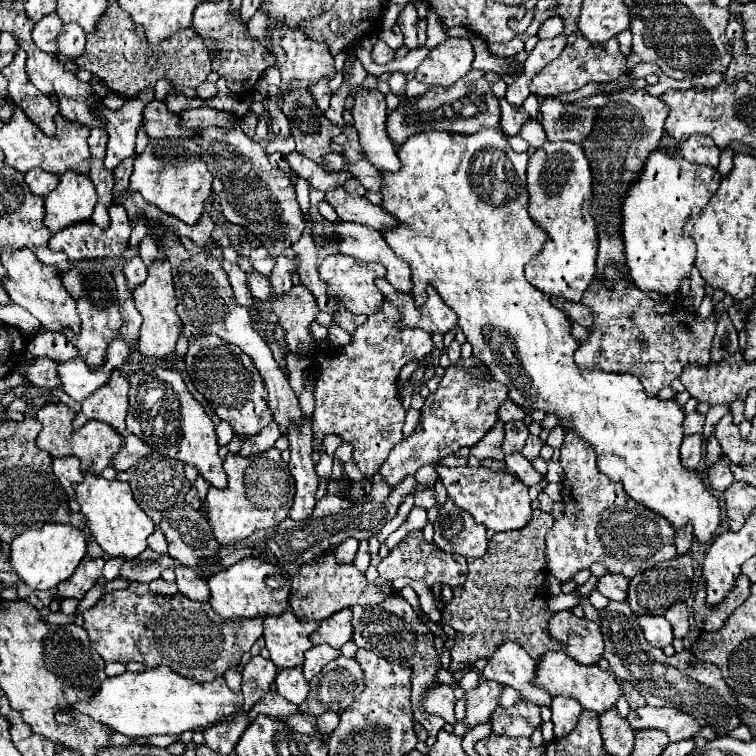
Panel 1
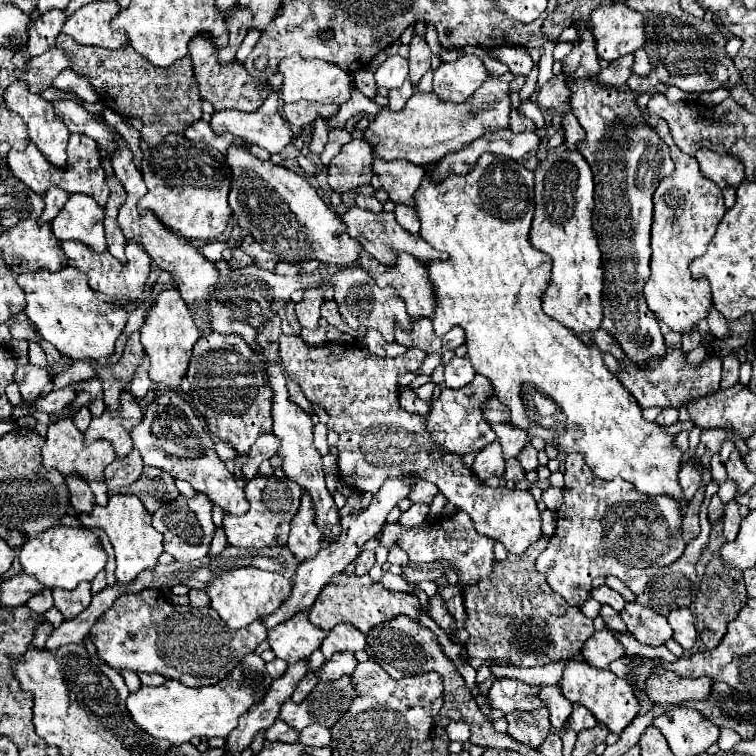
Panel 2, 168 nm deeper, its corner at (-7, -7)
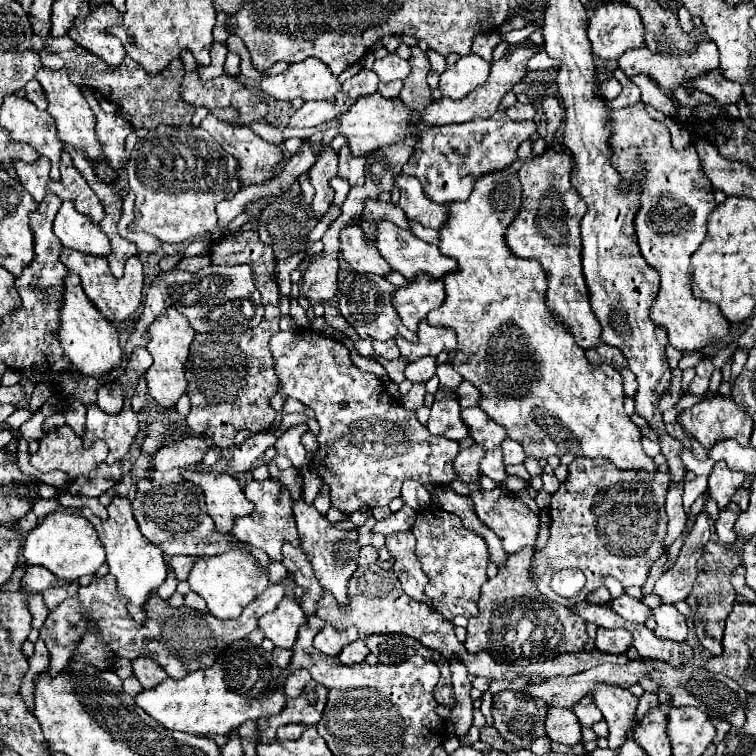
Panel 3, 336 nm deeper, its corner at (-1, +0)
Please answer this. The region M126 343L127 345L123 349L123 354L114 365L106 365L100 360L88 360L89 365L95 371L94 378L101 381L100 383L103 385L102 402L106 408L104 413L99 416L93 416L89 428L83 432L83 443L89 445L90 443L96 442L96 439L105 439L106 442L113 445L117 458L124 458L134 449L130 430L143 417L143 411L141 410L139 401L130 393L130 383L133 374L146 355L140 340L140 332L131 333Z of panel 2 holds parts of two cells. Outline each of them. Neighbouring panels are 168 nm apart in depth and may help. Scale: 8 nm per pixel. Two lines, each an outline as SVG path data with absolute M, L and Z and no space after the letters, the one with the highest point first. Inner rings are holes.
M140 332L131 333L126 343L123 354L114 365L106 365L100 360L88 360L95 371L94 378L103 385L102 402L110 410L120 407L121 393L130 391L133 374L146 355L140 340Z
M123 391L118 409L105 408L104 413L93 416L89 428L83 432L83 443L89 445L96 442L96 439L105 439L113 445L117 458L127 456L134 449L130 430L143 417L139 404L130 391Z

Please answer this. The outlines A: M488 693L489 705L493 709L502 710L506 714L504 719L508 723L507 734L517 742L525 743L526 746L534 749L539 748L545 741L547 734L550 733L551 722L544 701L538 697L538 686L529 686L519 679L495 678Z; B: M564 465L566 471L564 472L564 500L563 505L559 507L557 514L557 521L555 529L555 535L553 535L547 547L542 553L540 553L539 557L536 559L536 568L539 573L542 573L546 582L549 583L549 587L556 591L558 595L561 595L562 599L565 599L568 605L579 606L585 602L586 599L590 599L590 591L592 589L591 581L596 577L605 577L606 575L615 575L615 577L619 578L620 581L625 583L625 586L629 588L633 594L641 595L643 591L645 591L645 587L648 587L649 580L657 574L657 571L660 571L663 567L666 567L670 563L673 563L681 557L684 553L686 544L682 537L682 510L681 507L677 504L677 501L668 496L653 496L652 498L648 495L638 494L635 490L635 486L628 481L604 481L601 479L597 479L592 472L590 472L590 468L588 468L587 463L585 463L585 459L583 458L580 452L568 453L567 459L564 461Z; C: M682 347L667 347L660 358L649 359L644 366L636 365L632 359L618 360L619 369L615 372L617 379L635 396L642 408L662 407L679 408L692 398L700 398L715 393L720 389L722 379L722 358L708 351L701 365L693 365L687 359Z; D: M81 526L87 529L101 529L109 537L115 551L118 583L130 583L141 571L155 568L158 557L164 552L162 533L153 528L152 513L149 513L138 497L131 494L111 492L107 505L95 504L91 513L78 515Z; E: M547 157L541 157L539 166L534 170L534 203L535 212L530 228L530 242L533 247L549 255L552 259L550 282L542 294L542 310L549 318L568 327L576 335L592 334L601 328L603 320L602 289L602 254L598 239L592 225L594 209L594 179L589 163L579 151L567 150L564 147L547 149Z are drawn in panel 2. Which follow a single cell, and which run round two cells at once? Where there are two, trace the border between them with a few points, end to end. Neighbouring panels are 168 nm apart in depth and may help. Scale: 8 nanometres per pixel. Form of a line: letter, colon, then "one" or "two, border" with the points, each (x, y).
A: two, border (544, 706), (531, 710), (514, 710), (506, 714)
B: one
C: one
D: one
E: one

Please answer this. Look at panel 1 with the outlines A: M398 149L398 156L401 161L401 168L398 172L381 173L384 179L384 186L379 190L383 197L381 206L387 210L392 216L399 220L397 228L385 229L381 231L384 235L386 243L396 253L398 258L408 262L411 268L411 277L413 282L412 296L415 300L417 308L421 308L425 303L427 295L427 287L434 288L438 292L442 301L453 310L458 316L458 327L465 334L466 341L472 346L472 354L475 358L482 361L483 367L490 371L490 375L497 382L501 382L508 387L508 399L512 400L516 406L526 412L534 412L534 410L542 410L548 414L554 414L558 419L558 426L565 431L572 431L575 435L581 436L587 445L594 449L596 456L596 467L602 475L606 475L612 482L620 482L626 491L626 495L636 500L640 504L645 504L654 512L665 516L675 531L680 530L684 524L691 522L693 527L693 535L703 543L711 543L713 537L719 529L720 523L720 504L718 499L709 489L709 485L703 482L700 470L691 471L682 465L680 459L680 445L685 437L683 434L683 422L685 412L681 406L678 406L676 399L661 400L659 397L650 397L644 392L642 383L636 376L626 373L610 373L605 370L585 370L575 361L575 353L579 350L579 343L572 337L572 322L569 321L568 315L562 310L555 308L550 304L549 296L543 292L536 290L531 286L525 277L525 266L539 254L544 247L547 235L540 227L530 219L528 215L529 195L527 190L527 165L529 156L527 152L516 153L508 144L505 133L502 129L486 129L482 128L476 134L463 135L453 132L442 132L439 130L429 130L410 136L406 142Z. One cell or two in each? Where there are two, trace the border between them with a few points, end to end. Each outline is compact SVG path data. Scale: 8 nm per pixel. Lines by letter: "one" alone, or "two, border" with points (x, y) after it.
A: one

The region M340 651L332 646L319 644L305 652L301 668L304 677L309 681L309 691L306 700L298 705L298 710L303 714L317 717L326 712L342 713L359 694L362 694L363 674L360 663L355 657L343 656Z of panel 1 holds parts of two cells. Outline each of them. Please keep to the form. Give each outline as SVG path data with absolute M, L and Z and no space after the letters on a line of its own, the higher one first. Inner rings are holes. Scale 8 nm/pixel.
M319 644L307 650L301 666L306 680L312 680L326 667L326 664L329 664L331 660L338 659L342 655L340 651L340 649L332 648L326 644Z
M341 655L309 681L306 700L298 705L303 714L317 717L326 712L342 713L362 694L363 674L355 657Z

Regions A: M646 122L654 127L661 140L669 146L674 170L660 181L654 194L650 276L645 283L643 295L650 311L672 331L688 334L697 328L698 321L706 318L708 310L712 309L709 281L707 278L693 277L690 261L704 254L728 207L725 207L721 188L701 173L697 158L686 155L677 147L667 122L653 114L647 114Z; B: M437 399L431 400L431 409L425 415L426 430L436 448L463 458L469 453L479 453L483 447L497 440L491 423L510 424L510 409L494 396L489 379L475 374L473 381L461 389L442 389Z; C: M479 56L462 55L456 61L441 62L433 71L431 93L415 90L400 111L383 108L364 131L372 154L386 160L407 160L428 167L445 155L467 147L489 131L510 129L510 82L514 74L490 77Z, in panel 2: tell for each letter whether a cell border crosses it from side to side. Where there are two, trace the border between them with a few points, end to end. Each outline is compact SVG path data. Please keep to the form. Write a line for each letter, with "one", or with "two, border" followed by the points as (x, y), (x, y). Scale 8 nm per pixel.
A: one
B: two, border (494, 396), (484, 405), (483, 410), (484, 418), (490, 423)
C: two, border (487, 75), (483, 82), (462, 102), (446, 101), (431, 92)

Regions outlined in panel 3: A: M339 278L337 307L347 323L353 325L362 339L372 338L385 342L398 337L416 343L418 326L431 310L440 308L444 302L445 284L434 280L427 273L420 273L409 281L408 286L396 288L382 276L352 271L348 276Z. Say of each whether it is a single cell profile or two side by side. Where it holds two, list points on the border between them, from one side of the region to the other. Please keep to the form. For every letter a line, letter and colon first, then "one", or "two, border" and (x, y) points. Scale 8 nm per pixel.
A: two, border (396, 288), (391, 294), (391, 302), (398, 313), (399, 319), (416, 333)

